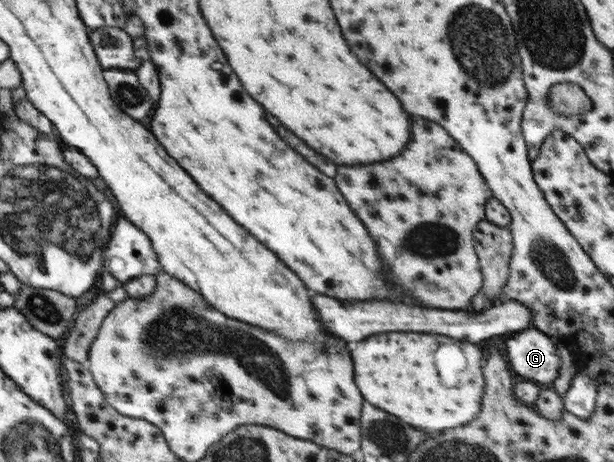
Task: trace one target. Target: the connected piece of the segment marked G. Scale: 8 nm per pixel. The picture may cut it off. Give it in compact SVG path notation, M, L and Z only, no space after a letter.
M532 326L514 332L506 340L506 354L509 354L511 367L520 379L540 386L553 384L558 379L560 358L550 337Z

